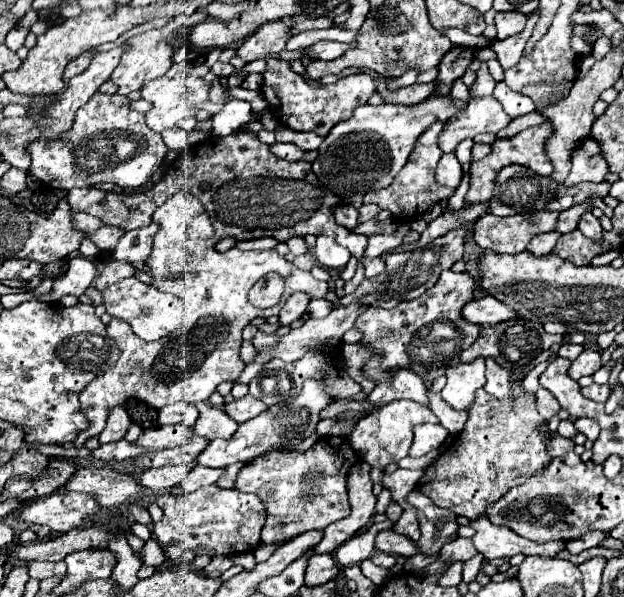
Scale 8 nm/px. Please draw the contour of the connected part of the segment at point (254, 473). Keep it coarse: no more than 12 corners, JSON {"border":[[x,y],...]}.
{"border":[[345,438],[271,450],[235,490],[261,498],[263,544],[349,516]]}

